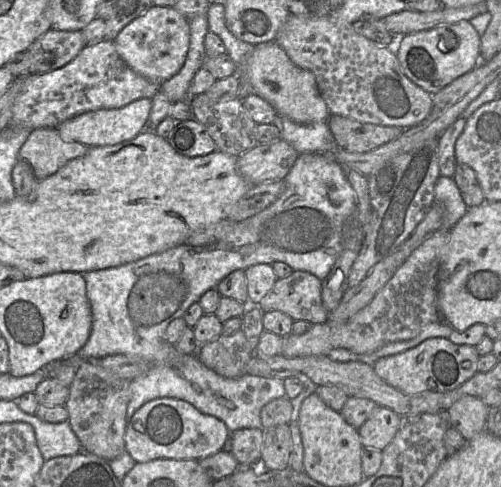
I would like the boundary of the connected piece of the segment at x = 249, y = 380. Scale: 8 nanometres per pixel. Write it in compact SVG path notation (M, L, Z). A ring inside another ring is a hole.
M281 117L278 121L282 132L282 139L288 142L298 153L299 157L297 158L296 162L294 163L293 167L290 169L289 173L283 179L285 182L285 190L280 195L280 197L270 206L268 206L263 211L259 212L258 214L244 220L238 222L238 225L235 227L233 231L233 245L230 247L216 247L216 246L192 246L189 244L182 244L172 248L169 248L165 251L155 253L139 259L137 261L133 261L130 263L126 263L117 267L111 267L106 269L88 271L85 273L81 273L86 281L86 293L87 297L91 306L91 313L92 313L92 327L90 331L90 335L86 343L83 347L75 354L77 358L80 360L99 360L108 355L114 354L125 354L125 355L134 355L140 357L151 364L150 369L145 372L144 374L134 378L130 381L130 389L131 389L131 399L128 403L127 412L126 412L126 419L127 422L132 418L133 414L145 403L158 399L158 398L176 398L187 401L188 403L192 404L197 410L201 413L214 416L221 421L223 421L227 428L230 431L229 437L224 443L221 451L231 452L232 451L232 439L231 433L244 428L262 428L262 422L260 418L260 411L264 405L268 402L282 398L285 396L285 388L284 382L281 378L266 378L261 376L253 376L244 374L237 378L226 378L218 375L214 371L208 369L204 366L199 359L194 354L184 354L177 350L174 344L169 343L165 338L165 331L169 323L176 319L183 317L185 311L192 305L194 302L199 301L201 296L208 291L209 289L216 288L217 284L228 274L231 272L242 269L246 270L248 267L257 265L257 264L270 264L272 265L275 262L284 262L289 265L293 270L296 271L305 271L315 275L321 281L328 275L331 268L335 264L339 253L341 251L341 230L345 220L353 213L357 211L357 195L351 186L350 182L348 181L343 167L338 163L334 158L328 158L325 154L332 153L337 147L337 142L335 137L329 127L328 121L321 121L314 124L300 124L296 123L288 117Z

